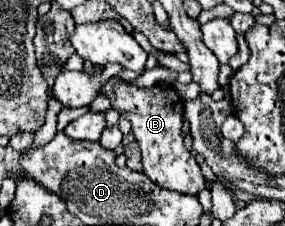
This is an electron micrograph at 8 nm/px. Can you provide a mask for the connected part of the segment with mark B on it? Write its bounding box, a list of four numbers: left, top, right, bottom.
[101,77,205,195]

